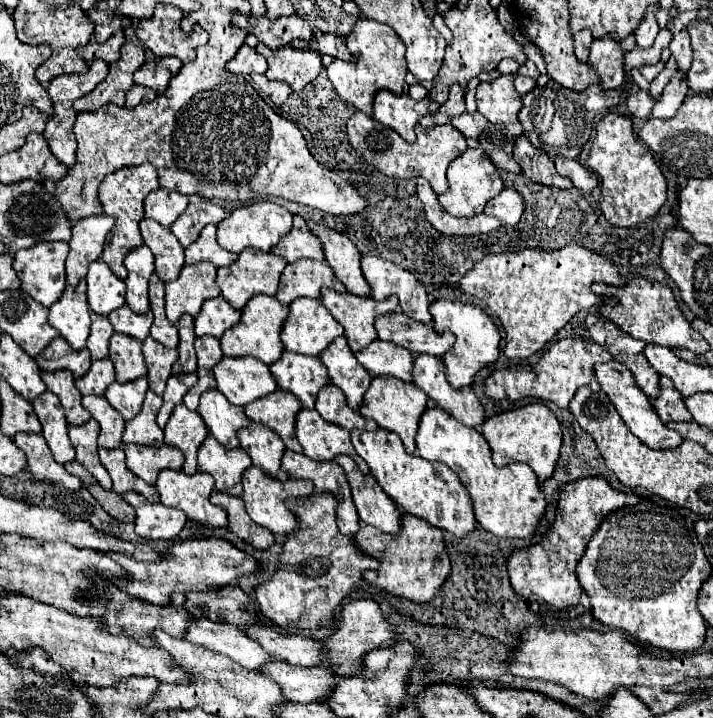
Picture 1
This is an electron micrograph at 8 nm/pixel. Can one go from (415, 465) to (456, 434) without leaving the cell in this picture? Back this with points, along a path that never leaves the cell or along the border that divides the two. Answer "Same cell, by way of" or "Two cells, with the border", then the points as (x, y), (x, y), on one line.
Two cells, with the border (416, 454), (421, 456), (421, 458), (425, 458), (425, 460), (447, 464), (457, 474), (464, 489), (467, 489), (468, 494)

